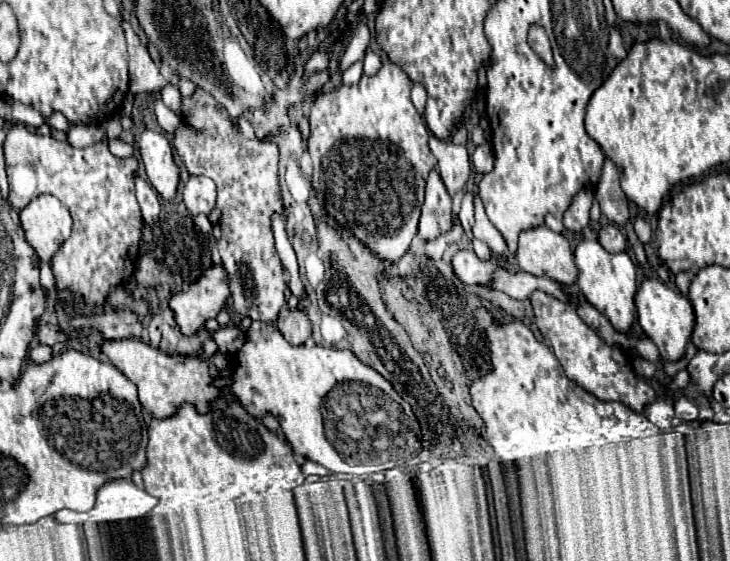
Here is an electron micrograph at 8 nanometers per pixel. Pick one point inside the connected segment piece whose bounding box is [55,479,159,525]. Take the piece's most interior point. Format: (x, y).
(120, 500)

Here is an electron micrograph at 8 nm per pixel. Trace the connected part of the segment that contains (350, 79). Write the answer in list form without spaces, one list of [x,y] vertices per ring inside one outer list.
[[[357,61],[357,63],[353,63],[349,69],[343,71],[343,83],[353,85],[353,83],[357,83],[357,81],[361,79],[361,75],[363,75],[363,63]]]

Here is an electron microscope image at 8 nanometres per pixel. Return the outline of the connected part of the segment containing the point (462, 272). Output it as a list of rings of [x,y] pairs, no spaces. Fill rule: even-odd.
[[[459,251],[453,257],[453,271],[455,271],[455,275],[463,283],[469,283],[469,285],[493,281],[493,277],[495,277],[495,273],[499,269],[509,269],[509,265],[503,263],[501,259],[497,259],[495,255],[489,261],[479,259],[473,251]]]

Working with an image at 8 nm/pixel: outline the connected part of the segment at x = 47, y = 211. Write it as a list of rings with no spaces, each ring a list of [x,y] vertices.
[[[39,195],[21,211],[27,243],[43,261],[49,261],[71,233],[69,209],[53,195]]]

